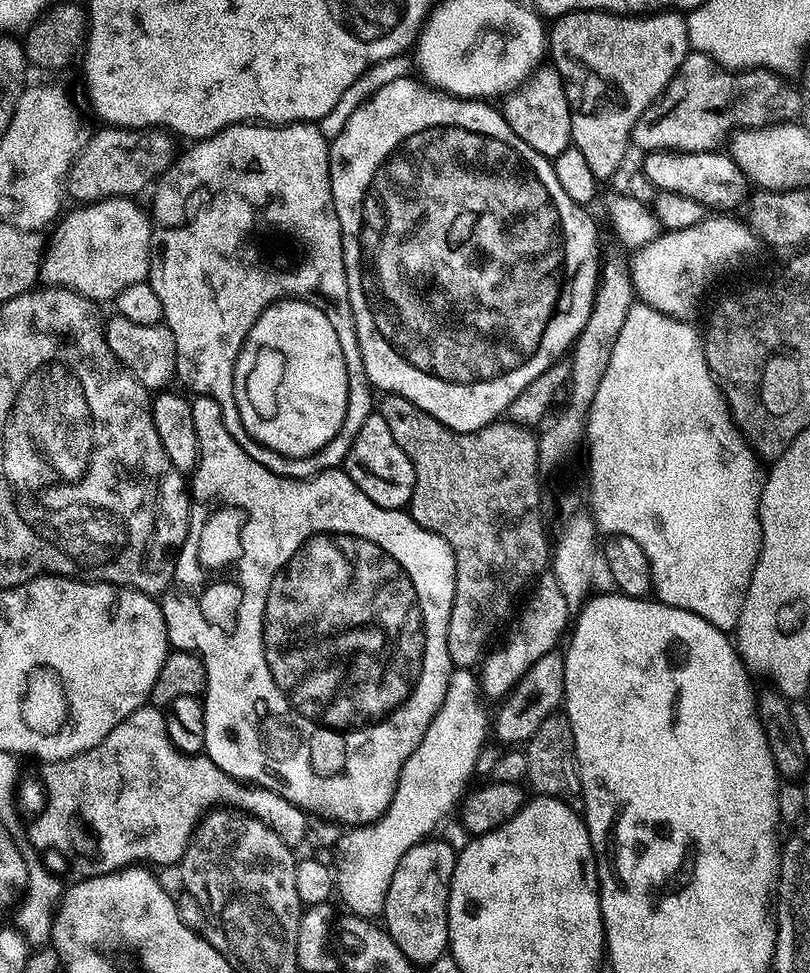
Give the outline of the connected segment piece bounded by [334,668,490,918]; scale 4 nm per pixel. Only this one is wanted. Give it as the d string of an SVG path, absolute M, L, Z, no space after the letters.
M472 668L455 669L446 698L438 714L434 714L434 722L426 726L418 750L414 750L402 766L388 810L372 824L349 827L337 841L334 848L336 852L340 851L340 861L335 861L334 867L338 900L348 907L345 909L351 915L379 917L386 902L384 888L390 890L388 876L394 878L392 868L398 870L402 854L406 854L410 846L431 837L438 825L453 815L465 795L464 783L474 776L478 754L490 736L490 716L484 713L483 703L477 673Z

